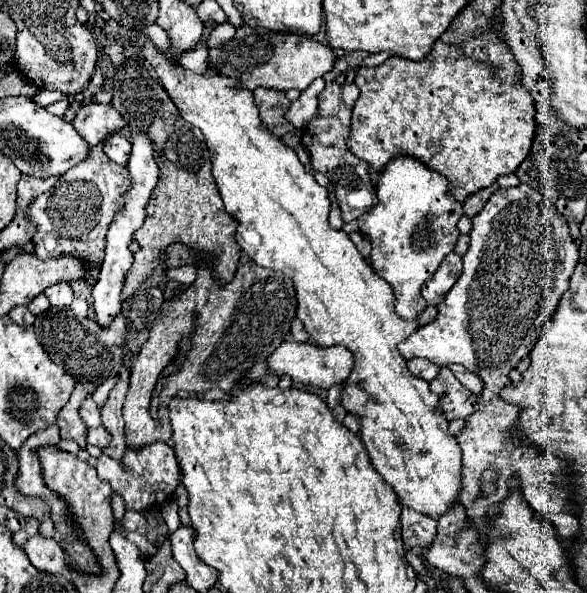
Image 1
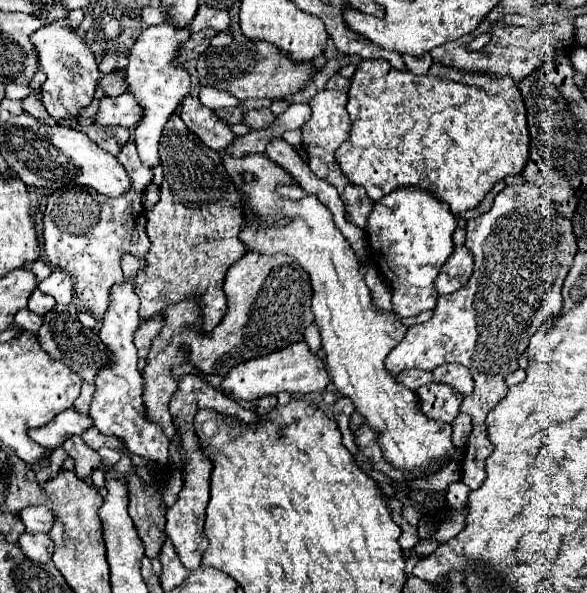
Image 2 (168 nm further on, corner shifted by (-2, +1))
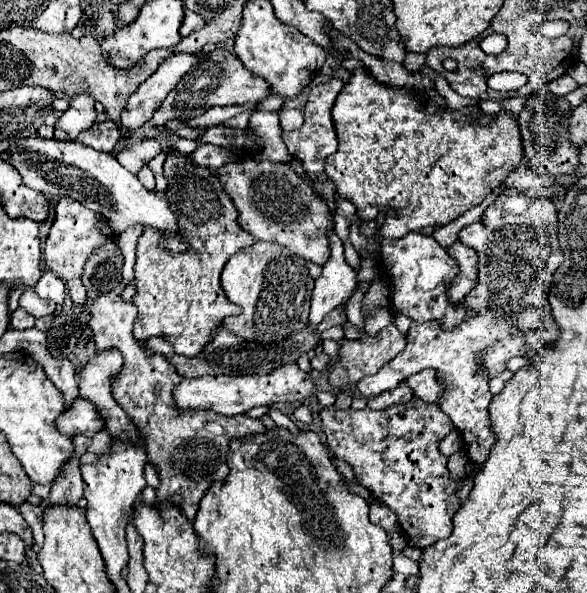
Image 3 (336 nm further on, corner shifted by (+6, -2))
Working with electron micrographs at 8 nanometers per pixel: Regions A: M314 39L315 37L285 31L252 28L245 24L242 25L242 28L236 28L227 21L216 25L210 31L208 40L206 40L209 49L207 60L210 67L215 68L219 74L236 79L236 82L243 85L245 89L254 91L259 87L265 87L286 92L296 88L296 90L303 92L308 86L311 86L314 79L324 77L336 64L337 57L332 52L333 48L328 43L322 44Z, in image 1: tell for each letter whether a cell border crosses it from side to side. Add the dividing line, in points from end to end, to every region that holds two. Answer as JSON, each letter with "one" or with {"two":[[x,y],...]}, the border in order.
{"A":{"two":[[237,28],[229,39],[209,49]]}}

